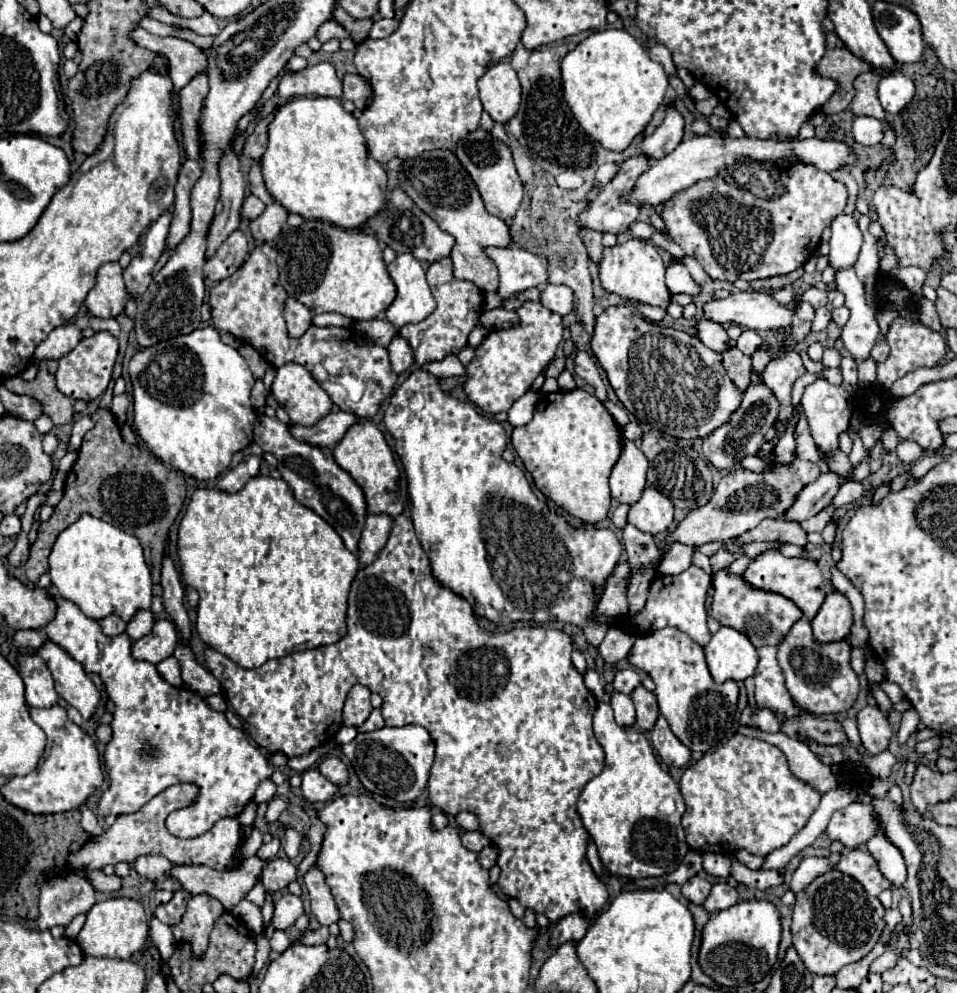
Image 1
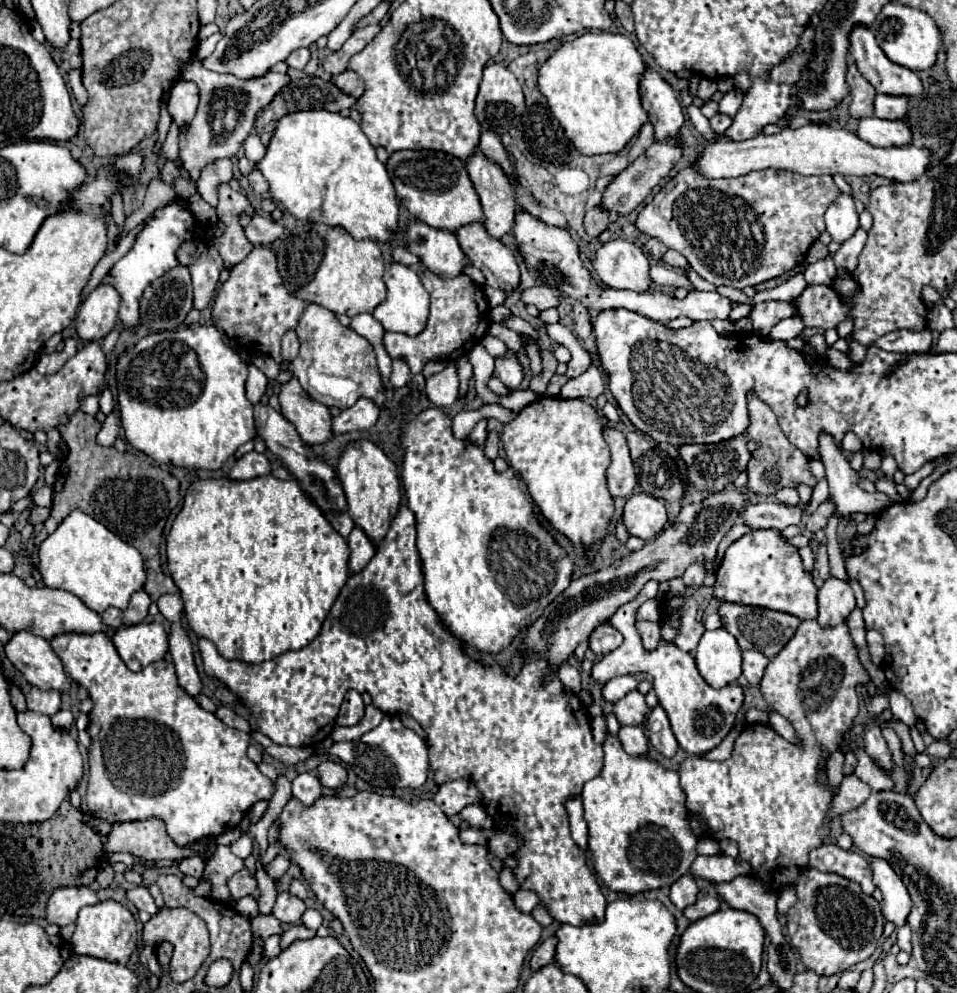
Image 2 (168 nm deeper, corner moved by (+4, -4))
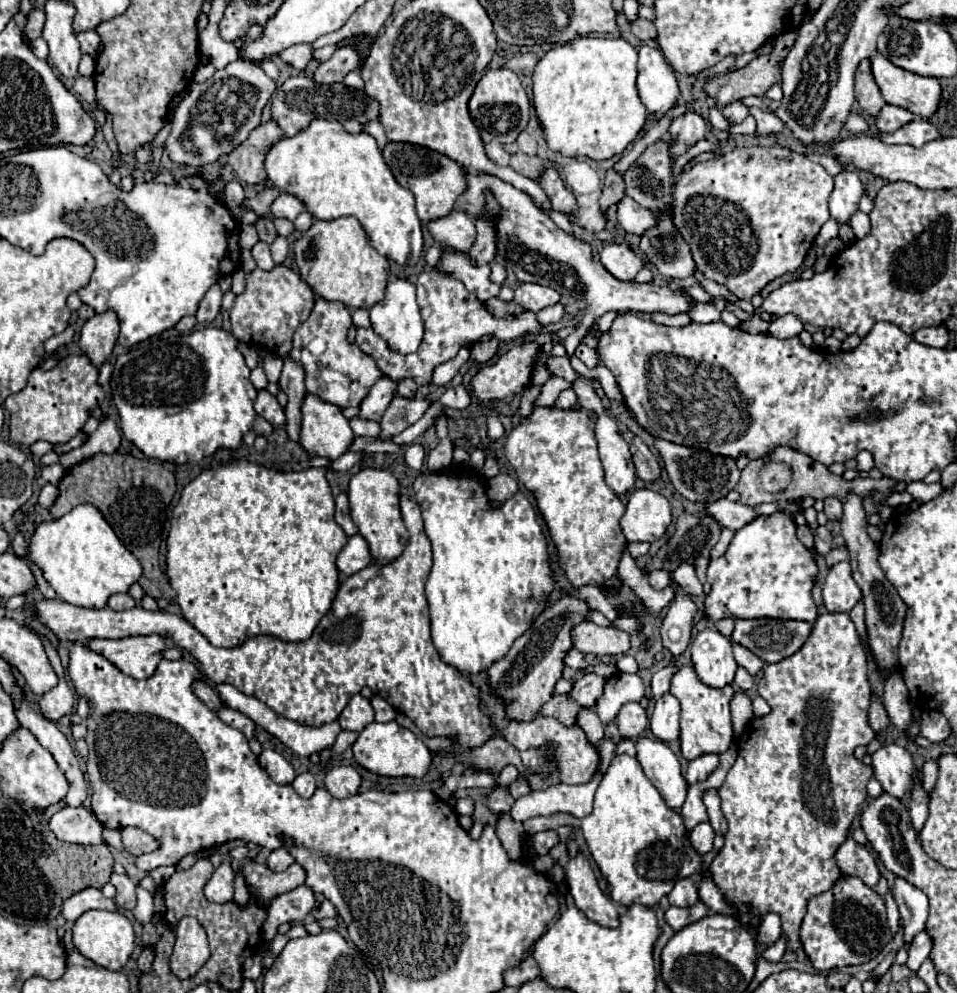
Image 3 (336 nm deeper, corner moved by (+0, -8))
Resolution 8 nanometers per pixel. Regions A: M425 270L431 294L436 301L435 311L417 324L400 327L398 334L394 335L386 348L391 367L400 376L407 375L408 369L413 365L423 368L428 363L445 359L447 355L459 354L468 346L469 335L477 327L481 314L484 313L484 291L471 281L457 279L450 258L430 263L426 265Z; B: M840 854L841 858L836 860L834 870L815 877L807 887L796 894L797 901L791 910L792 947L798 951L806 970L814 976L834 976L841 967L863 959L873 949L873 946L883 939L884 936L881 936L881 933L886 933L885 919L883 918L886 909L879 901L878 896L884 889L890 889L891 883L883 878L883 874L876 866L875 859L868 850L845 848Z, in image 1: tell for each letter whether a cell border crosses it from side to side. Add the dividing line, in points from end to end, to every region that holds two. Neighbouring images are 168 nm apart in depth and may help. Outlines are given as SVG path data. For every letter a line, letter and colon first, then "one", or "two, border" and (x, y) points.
A: two, border (397, 334), (408, 344), (415, 364)
B: two, border (834, 870), (837, 869), (848, 874), (868, 894), (877, 897)

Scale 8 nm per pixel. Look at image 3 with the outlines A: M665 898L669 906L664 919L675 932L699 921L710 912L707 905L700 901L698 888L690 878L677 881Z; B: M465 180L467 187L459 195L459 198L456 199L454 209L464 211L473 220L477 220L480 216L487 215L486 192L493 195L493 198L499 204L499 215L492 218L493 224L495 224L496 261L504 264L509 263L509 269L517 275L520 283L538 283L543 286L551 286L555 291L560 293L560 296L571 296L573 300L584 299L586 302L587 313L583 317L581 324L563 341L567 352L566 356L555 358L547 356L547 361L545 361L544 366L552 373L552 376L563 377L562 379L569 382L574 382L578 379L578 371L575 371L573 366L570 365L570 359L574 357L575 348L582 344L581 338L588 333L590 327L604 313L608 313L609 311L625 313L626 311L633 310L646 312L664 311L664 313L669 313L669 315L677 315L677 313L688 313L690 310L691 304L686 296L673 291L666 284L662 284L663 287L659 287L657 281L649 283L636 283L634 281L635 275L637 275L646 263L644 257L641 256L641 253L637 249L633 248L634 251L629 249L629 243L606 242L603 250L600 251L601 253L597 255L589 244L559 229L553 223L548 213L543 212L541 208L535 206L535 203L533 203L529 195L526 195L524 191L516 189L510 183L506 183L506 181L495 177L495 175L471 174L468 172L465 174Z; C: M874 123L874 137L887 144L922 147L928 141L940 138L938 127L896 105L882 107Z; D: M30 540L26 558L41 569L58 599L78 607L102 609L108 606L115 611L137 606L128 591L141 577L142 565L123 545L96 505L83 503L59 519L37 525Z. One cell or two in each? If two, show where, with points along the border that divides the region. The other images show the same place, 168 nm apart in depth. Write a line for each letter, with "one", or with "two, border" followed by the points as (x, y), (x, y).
A: two, border (699, 901), (685, 907), (669, 905)
B: two, border (599, 255), (600, 262), (614, 276), (621, 280), (633, 280)
C: two, border (917, 117), (892, 132), (875, 132)
D: two, border (127, 592), (112, 594), (107, 599), (107, 605)

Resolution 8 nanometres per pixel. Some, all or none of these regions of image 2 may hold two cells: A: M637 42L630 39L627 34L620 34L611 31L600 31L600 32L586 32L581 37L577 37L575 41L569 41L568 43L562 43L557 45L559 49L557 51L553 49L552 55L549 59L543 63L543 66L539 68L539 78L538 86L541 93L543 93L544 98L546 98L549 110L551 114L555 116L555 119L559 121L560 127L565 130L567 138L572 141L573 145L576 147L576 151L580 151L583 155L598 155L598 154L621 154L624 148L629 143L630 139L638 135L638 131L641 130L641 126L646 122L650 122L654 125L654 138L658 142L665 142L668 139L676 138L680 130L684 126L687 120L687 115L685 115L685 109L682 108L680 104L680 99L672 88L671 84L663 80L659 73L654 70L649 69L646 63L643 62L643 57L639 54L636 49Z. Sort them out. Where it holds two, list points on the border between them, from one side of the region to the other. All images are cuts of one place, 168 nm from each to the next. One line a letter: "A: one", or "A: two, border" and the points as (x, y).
A: two, border (647, 67), (640, 78), (639, 94), (641, 105), (646, 112), (648, 121)

